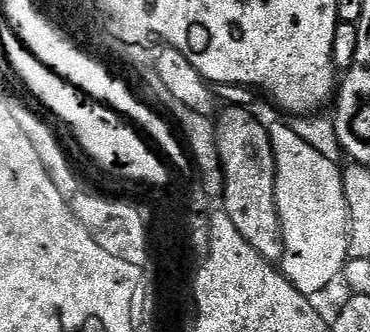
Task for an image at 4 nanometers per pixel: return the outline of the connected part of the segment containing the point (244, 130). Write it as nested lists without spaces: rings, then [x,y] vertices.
[[[229,106],[215,118],[217,128],[217,147],[219,160],[223,164],[225,192],[223,212],[231,216],[231,224],[239,231],[239,236],[263,256],[263,260],[274,264],[280,263],[285,249],[281,235],[281,221],[275,200],[275,152],[271,144],[269,126],[261,123],[244,106]]]

